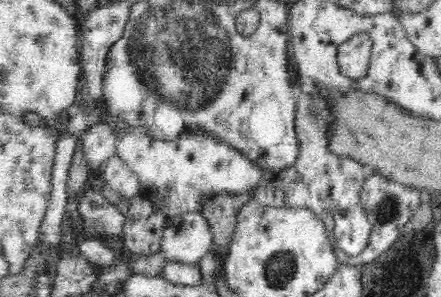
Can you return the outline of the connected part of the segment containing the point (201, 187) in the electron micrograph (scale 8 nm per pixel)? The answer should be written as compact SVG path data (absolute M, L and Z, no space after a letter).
M140 127L130 129L132 129L131 134L122 136L117 155L138 176L141 183L141 194L146 196L154 204L156 211L162 213L166 218L181 213L200 212L199 203L206 196L226 193L238 196L253 192L265 174L265 171L250 159L222 143L216 143L216 139L205 138L203 132L198 132L196 136L188 134L178 142L166 143L148 138L148 135L144 135L144 131L140 131Z

